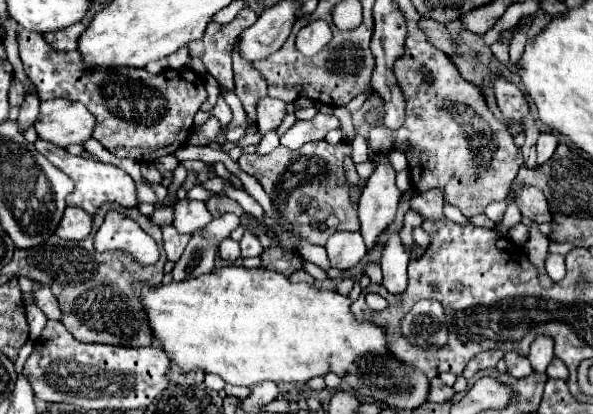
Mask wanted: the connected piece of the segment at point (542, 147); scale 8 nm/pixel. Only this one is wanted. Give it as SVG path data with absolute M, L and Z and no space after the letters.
M543 132L543 134L539 136L539 140L537 140L537 166L539 166L539 164L545 164L545 162L553 156L557 144L559 144L559 140L557 140L555 134Z

